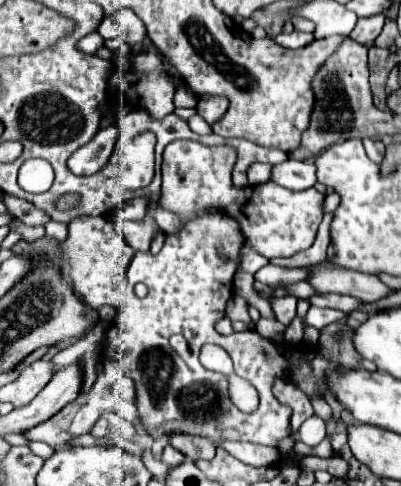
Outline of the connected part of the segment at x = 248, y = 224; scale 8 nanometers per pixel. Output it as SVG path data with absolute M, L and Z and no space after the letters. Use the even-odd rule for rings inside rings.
M174 141L164 149L164 163L162 163L162 207L178 213L186 221L190 221L198 209L220 209L232 217L238 219L242 233L246 241L264 257L292 257L298 251L308 249L314 243L318 225L322 221L322 205L324 205L324 193L318 193L314 187L306 191L292 191L274 183L262 183L256 187L236 189L230 179L232 171L232 149L226 145L220 147L206 147L196 141Z

